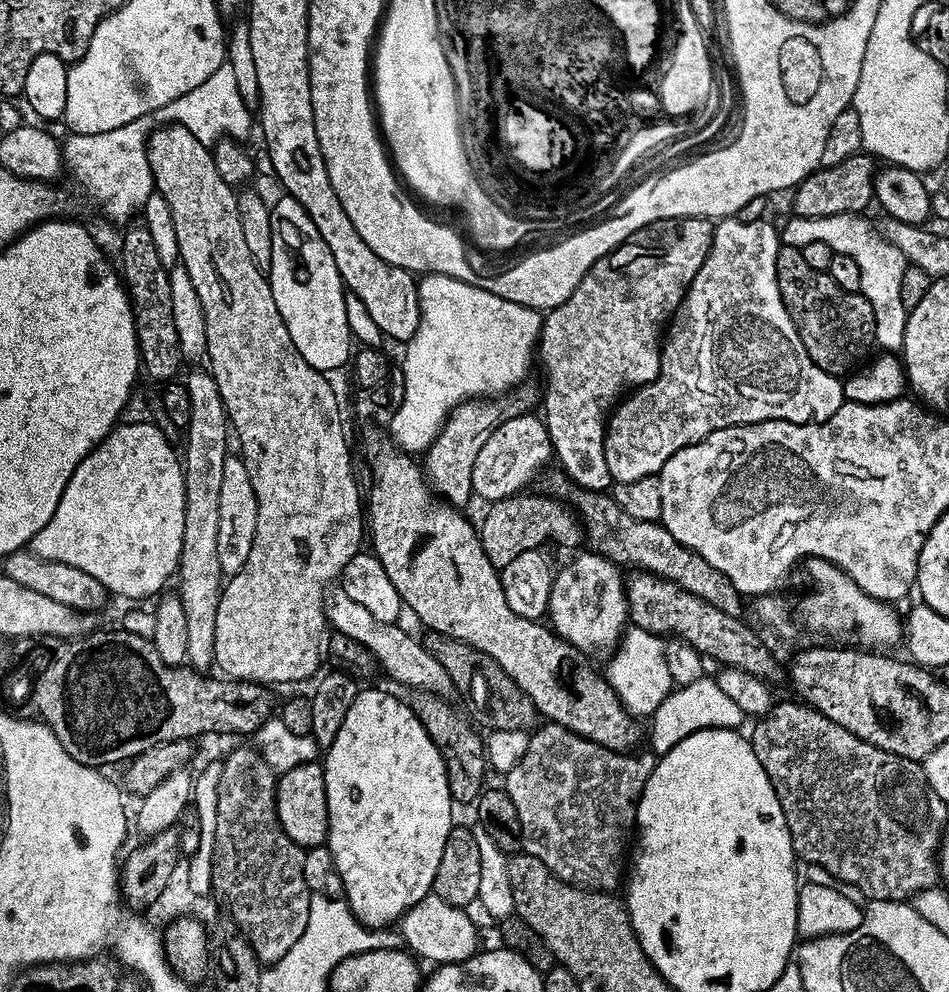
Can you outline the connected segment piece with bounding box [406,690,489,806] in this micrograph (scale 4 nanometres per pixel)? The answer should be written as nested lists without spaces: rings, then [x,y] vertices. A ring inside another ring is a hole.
[[[416,690],[411,693],[412,697],[407,697],[408,709],[422,722],[426,734],[434,742],[434,746],[442,754],[442,762],[446,766],[446,778],[450,786],[450,794],[457,805],[475,805],[476,799],[486,787],[484,772],[489,771],[488,757],[484,755],[484,743],[482,736],[476,732],[471,732],[450,709],[445,701],[437,696],[435,692],[425,692]]]

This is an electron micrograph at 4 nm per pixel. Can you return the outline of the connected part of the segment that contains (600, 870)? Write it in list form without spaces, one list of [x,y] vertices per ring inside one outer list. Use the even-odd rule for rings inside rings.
[[[548,722],[543,726],[537,727],[529,735],[526,754],[522,754],[522,758],[518,758],[518,762],[506,773],[503,777],[504,781],[502,781],[504,791],[510,794],[510,802],[514,802],[515,808],[518,809],[518,822],[522,822],[523,851],[527,855],[538,858],[538,862],[542,862],[548,867],[552,871],[552,875],[560,880],[565,880],[567,884],[577,884],[579,888],[590,888],[594,892],[615,893],[617,891],[615,888],[620,884],[620,875],[624,872],[624,864],[620,859],[624,856],[624,847],[628,844],[628,835],[631,832],[633,835],[636,828],[636,807],[640,801],[642,790],[654,770],[657,757],[648,750],[645,752],[637,751],[635,754],[628,750],[615,752],[612,748],[607,748],[598,742],[587,740],[584,736],[574,734],[569,728],[563,728],[560,724]]]

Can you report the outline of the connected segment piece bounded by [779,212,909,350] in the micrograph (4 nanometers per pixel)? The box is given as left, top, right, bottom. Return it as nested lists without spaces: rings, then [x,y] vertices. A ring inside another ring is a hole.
[[[847,212],[826,218],[802,218],[792,214],[789,217],[784,228],[782,224],[779,229],[781,244],[802,249],[810,242],[826,242],[833,252],[850,254],[850,258],[858,262],[858,270],[862,270],[860,291],[870,302],[876,319],[875,343],[881,344],[884,350],[899,349],[904,341],[904,326],[908,321],[909,309],[902,306],[902,274],[906,261],[898,247],[892,245],[879,231],[872,232],[871,226],[860,214]]]

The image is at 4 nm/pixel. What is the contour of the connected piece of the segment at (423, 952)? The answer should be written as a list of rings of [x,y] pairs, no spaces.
[[[431,894],[424,896],[399,921],[398,929],[404,935],[407,951],[415,954],[421,961],[433,960],[433,965],[460,964],[475,956],[478,951],[476,936],[478,930],[474,922],[470,922],[467,911],[458,906],[450,906],[450,902],[442,902],[442,898]]]

